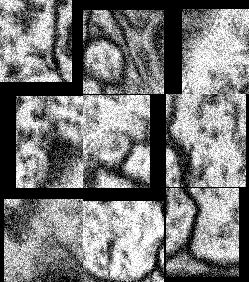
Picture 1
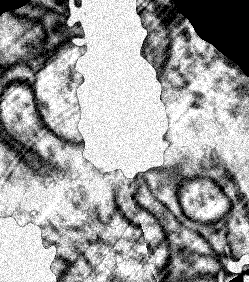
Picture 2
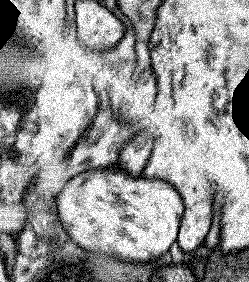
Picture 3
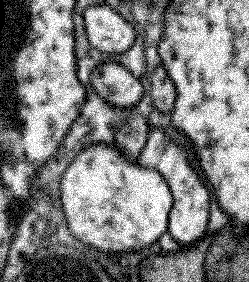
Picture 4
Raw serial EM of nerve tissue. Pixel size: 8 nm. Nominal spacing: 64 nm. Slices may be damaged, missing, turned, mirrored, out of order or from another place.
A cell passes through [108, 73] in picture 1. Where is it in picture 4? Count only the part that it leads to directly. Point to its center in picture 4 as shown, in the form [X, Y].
[109, 33]

